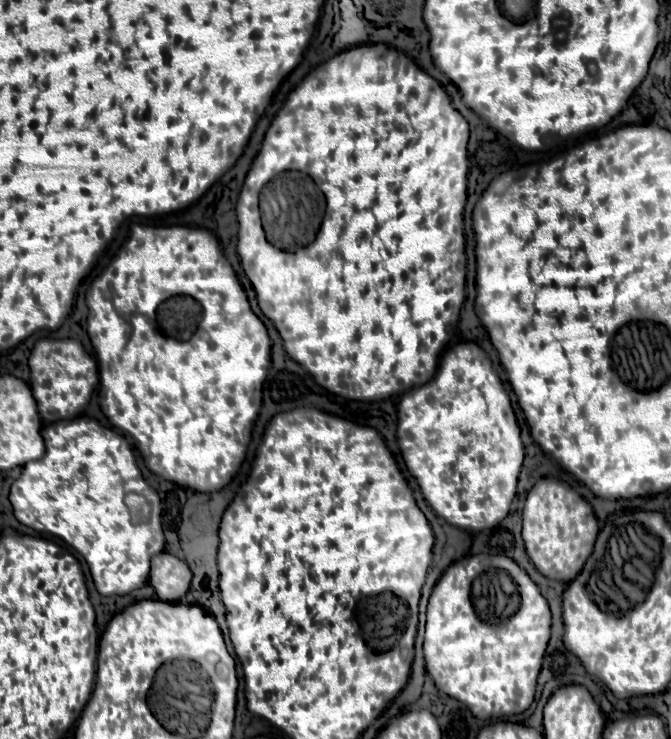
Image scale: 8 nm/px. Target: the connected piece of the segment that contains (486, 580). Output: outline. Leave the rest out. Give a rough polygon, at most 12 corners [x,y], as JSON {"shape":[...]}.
{"shape":[[514,560],[434,586],[424,660],[480,720],[530,708],[552,618]]}

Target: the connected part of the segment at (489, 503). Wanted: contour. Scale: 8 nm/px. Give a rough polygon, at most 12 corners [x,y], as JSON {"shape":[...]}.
{"shape":[[452,346],[398,404],[426,502],[482,532],[524,460],[486,352]]}

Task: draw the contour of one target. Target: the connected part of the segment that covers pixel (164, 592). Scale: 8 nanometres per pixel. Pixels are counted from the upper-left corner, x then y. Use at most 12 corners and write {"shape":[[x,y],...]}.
{"shape":[[174,554],[152,558],[150,584],[162,602],[178,602],[192,572]]}

